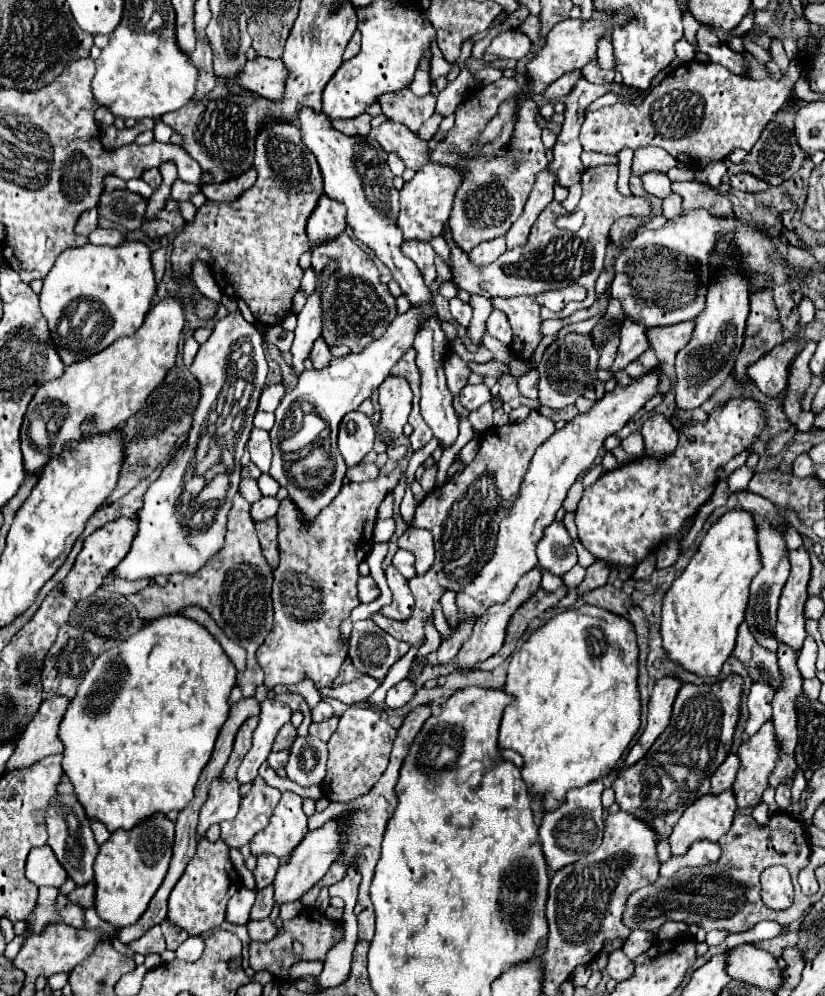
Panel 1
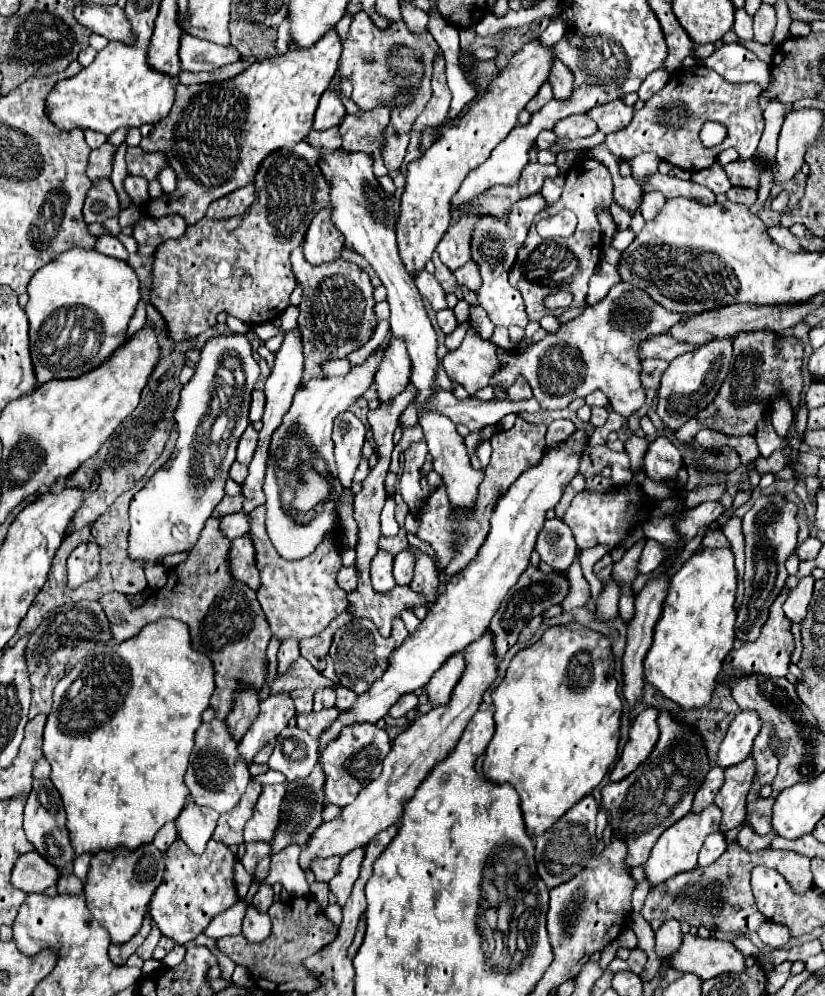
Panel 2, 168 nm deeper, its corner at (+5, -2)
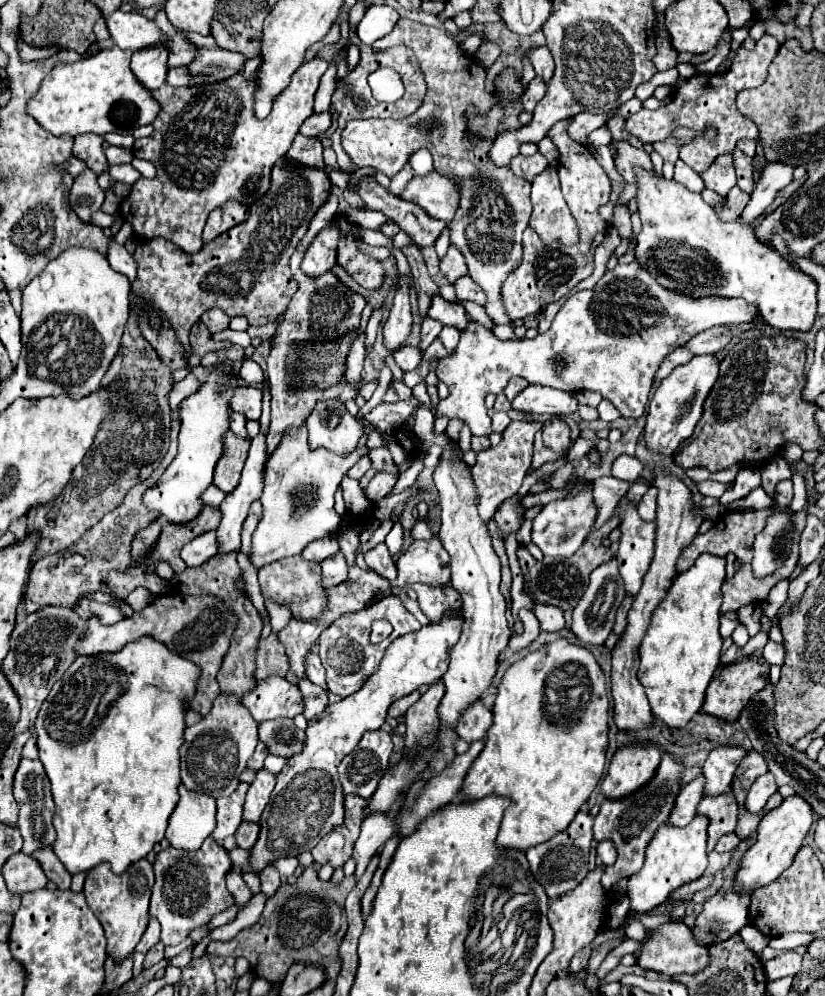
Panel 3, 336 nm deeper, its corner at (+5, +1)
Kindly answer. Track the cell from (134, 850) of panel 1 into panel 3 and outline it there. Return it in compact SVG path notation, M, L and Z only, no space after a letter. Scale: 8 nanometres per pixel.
M138 860L132 864L122 876L116 876L110 866L98 864L94 870L86 874L84 882L84 896L92 912L100 918L104 924L106 934L106 952L110 958L114 958L116 964L124 962L140 942L146 924L148 924L148 902L150 902L150 890L154 886L154 870L148 860Z

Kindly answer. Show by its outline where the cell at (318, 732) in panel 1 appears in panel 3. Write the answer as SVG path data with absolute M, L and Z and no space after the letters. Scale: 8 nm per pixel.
M306 676L300 678L298 686L300 686L302 696L304 696L304 716L308 720L312 720L314 716L322 714L324 708L328 706L328 692L324 688L312 684Z

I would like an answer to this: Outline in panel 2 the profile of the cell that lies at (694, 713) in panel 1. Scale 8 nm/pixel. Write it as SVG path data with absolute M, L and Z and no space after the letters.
M662 711L660 739L654 745L648 759L622 781L610 781L602 789L602 807L608 811L608 821L616 837L628 841L628 865L644 865L658 837L682 819L694 803L694 795L710 771L704 739L694 725L678 721L670 711Z

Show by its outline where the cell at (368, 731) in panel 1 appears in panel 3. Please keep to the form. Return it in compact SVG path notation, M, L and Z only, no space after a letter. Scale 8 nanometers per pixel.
M374 730L364 734L356 750L352 750L352 754L348 754L338 766L344 794L358 794L366 800L372 798L382 774L388 768L390 754L392 738L388 732Z

